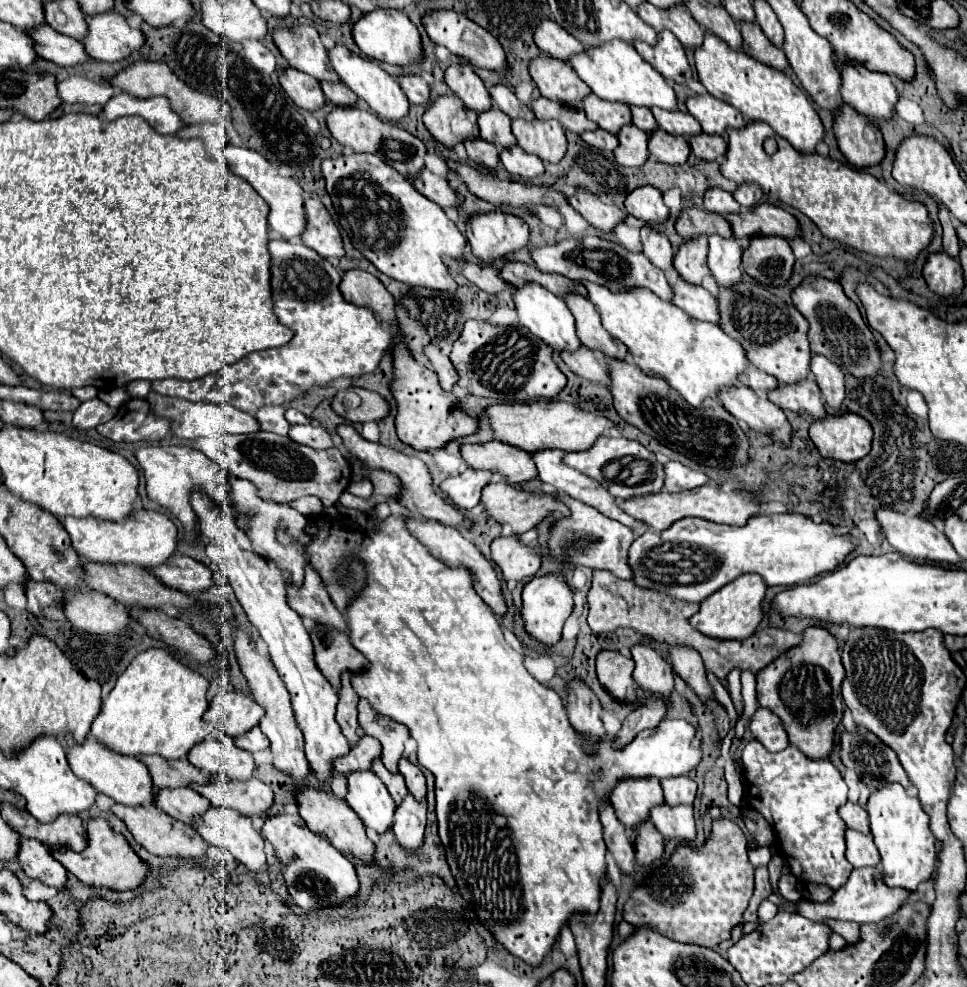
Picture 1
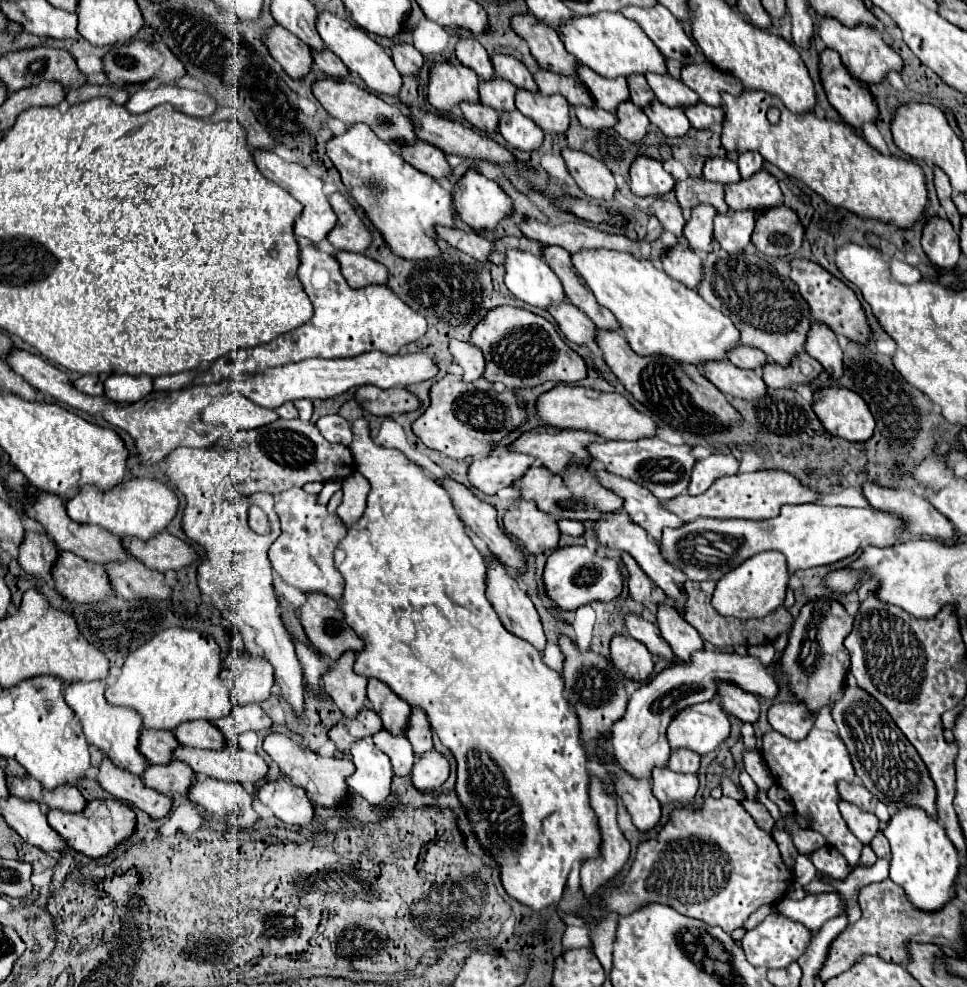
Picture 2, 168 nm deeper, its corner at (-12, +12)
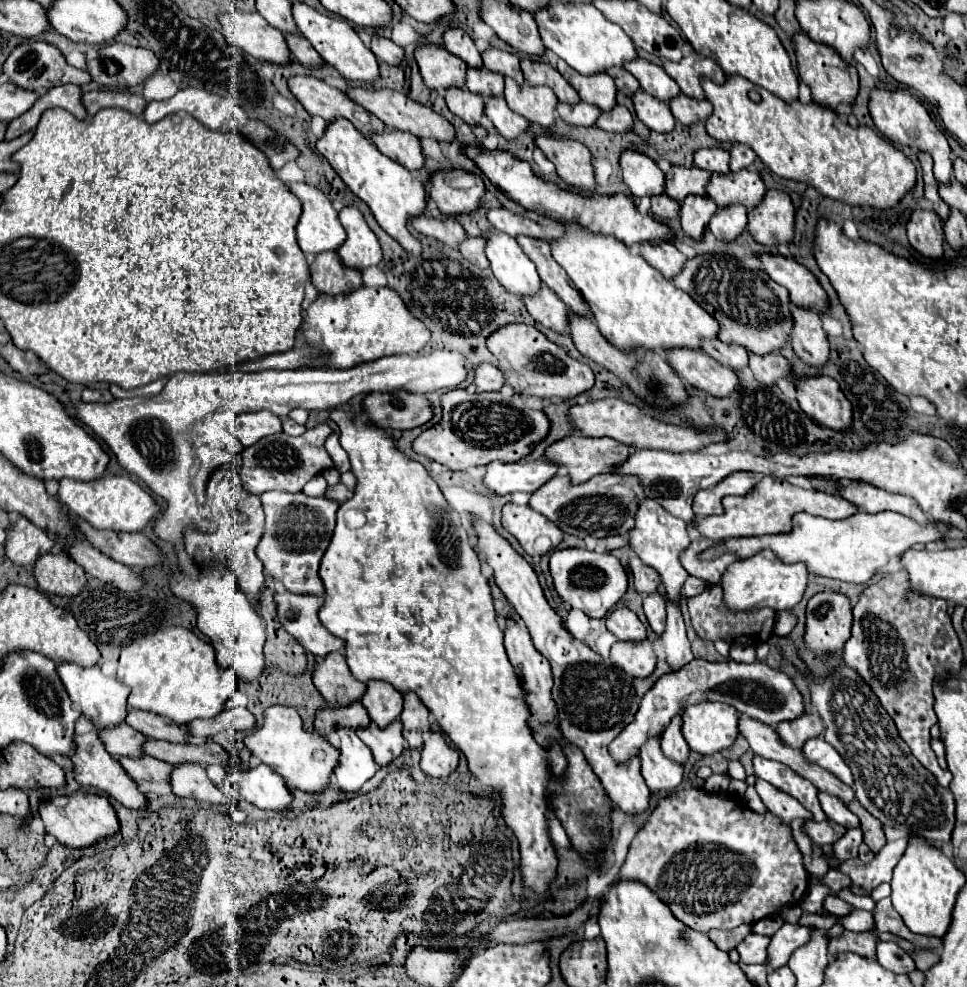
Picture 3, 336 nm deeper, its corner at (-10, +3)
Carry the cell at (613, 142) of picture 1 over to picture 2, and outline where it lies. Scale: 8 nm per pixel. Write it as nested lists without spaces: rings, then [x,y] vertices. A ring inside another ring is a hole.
[[[576,108],[576,116],[580,124],[590,130],[602,130],[602,128],[616,126],[616,116],[610,112],[604,112],[602,108]]]

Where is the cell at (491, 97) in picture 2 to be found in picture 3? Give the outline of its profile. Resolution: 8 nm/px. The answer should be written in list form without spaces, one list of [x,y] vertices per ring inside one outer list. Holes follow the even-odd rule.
[[[468,67],[466,71],[466,87],[482,97],[500,97],[504,93],[504,77],[500,73],[492,73],[488,69]]]

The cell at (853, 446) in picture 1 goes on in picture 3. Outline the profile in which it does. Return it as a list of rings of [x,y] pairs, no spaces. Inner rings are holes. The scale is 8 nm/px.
[[[798,377],[794,385],[800,409],[808,413],[814,423],[834,431],[846,431],[850,427],[852,405],[832,377]]]

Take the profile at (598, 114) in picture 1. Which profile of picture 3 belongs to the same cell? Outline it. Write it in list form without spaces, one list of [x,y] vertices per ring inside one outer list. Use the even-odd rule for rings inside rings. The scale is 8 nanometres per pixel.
[[[558,59],[558,71],[562,77],[578,91],[580,99],[586,103],[596,105],[600,111],[610,111],[616,105],[616,87],[608,73],[594,73],[594,75],[580,75],[570,69],[562,59]]]

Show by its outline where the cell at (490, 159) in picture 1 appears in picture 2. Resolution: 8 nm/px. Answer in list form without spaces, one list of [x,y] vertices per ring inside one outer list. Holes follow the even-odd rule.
[[[462,104],[462,114],[464,118],[478,130],[494,134],[498,130],[500,116],[498,112],[492,112],[492,108],[484,108],[482,104]]]

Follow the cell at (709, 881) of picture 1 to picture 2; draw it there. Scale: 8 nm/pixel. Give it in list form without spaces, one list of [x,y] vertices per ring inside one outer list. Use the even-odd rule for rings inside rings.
[[[722,796],[720,800],[708,798],[702,808],[694,808],[692,812],[672,812],[670,822],[638,846],[634,864],[624,880],[610,888],[598,904],[606,904],[612,912],[622,916],[648,904],[666,904],[684,916],[698,918],[708,926],[720,926],[730,934],[732,930],[742,928],[748,916],[762,904],[776,904],[784,898],[792,880],[792,870],[782,862],[774,838],[756,826],[754,818],[738,800]]]

